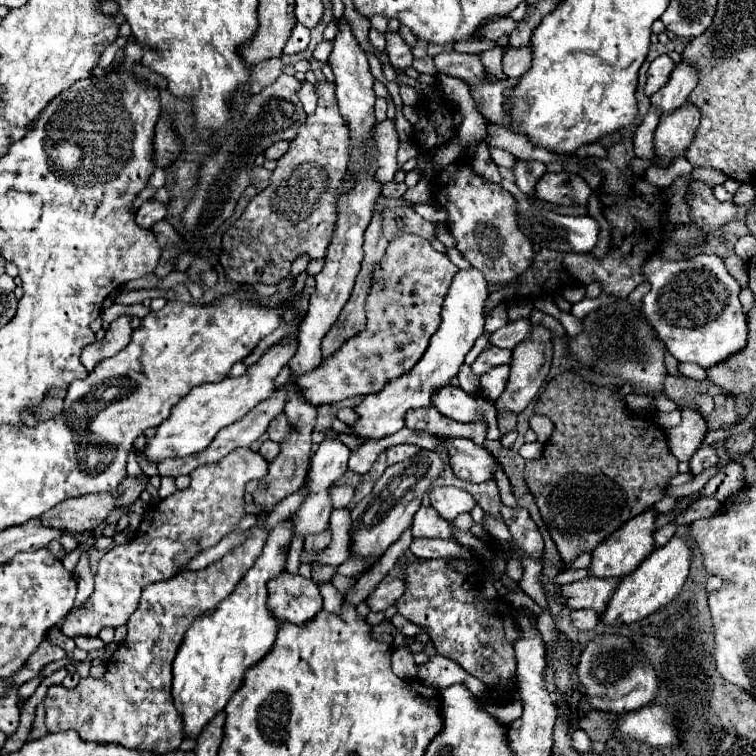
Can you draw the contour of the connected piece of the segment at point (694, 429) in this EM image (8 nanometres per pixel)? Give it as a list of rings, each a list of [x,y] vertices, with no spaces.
[[[683,409],[683,421],[677,427],[665,431],[665,435],[669,451],[679,461],[689,461],[691,455],[699,449],[703,437],[707,435],[707,423],[697,411]]]

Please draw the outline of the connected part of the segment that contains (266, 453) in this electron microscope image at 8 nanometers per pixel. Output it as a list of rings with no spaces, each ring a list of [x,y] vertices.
[[[267,439],[267,441],[263,441],[263,443],[261,443],[259,453],[261,453],[267,461],[273,461],[273,459],[277,457],[277,453],[279,453],[279,443],[275,443],[275,441]]]

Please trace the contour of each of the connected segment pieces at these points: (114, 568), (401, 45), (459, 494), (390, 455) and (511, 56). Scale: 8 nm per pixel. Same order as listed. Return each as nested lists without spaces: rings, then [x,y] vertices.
[[[237,447],[221,461],[191,471],[191,485],[185,491],[175,491],[159,505],[145,511],[145,521],[133,541],[117,545],[105,553],[95,573],[93,595],[81,609],[67,615],[61,631],[67,637],[97,637],[103,627],[125,625],[129,615],[137,609],[145,585],[175,577],[185,569],[191,555],[217,545],[229,531],[233,531],[233,527],[245,517],[245,483],[265,477],[267,467],[269,463],[257,451],[251,451],[251,447]]]
[[[385,31],[385,41],[387,41],[385,51],[389,53],[389,59],[391,59],[391,65],[395,67],[395,71],[403,73],[407,67],[411,67],[413,55],[411,55],[409,45],[401,39],[399,31]]]
[[[433,487],[429,491],[431,507],[447,521],[453,521],[459,513],[471,511],[475,507],[475,499],[471,493],[457,487]]]
[[[395,445],[395,447],[389,447],[387,451],[385,451],[385,455],[387,455],[387,465],[395,465],[395,463],[399,463],[399,461],[405,461],[405,459],[411,459],[415,453],[419,453],[419,449],[421,447],[417,447],[417,445]]]
[[[531,43],[519,49],[503,47],[503,73],[505,77],[521,77],[531,67]]]

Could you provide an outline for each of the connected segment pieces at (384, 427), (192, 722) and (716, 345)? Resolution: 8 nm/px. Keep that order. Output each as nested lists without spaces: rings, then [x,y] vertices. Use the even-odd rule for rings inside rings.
[[[471,267],[455,273],[451,289],[443,301],[441,325],[437,333],[431,337],[429,347],[425,355],[419,359],[419,363],[407,375],[401,375],[391,383],[387,383],[387,387],[379,395],[367,395],[359,405],[353,407],[357,413],[357,421],[351,425],[355,437],[383,439],[405,427],[405,413],[409,409],[431,407],[431,391],[435,391],[435,387],[443,387],[443,383],[453,381],[459,367],[463,365],[465,355],[473,347],[475,339],[483,333],[483,323],[485,323],[483,305],[487,295],[489,295],[487,281],[483,279],[483,275],[479,275],[479,271]]]
[[[283,521],[275,529],[269,531],[269,539],[263,547],[261,557],[245,573],[245,577],[233,589],[233,593],[227,599],[223,599],[219,603],[219,607],[213,609],[211,613],[197,617],[185,633],[185,639],[173,661],[173,701],[175,701],[179,715],[183,717],[183,735],[189,739],[197,739],[201,735],[203,727],[209,721],[213,721],[213,717],[225,709],[225,705],[233,697],[233,693],[237,689],[241,689],[245,673],[251,667],[255,667],[273,649],[279,627],[275,627],[275,617],[267,611],[267,583],[269,583],[269,579],[277,577],[285,569],[285,561],[287,561],[285,551],[289,545],[289,527],[287,525],[289,525],[289,521]]]
[[[653,255],[643,267],[651,291],[643,297],[643,313],[677,361],[697,363],[703,369],[721,363],[747,343],[747,317],[741,311],[739,283],[727,273],[717,255],[671,261]]]

